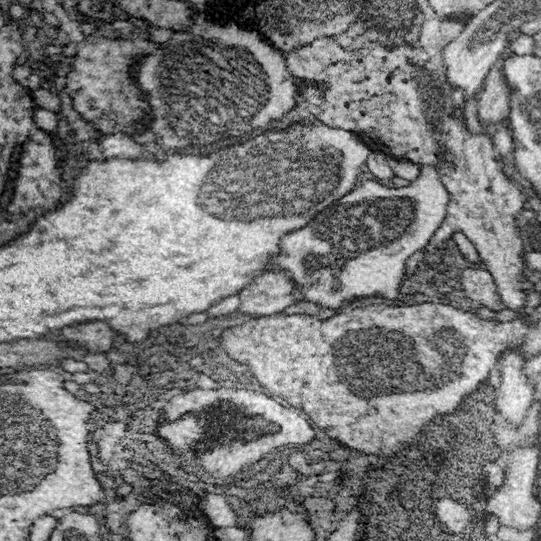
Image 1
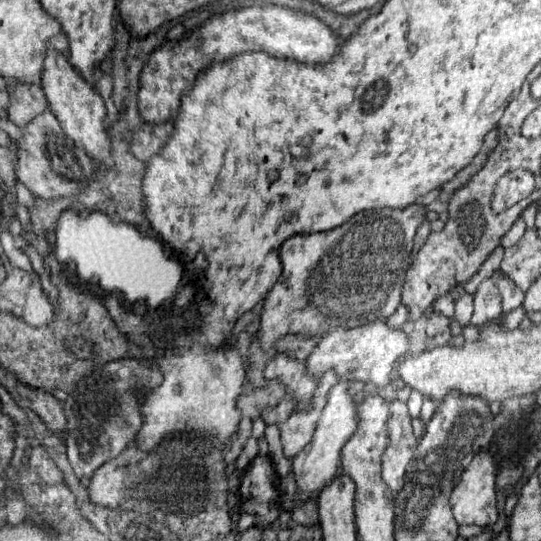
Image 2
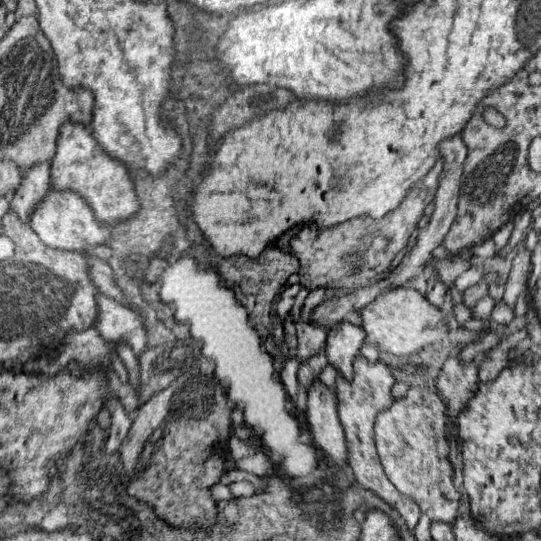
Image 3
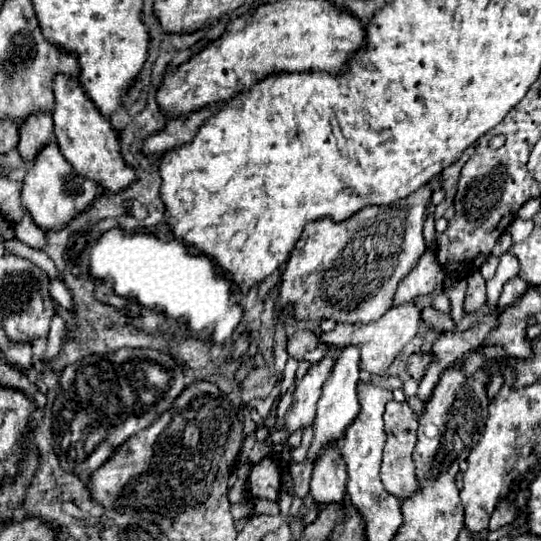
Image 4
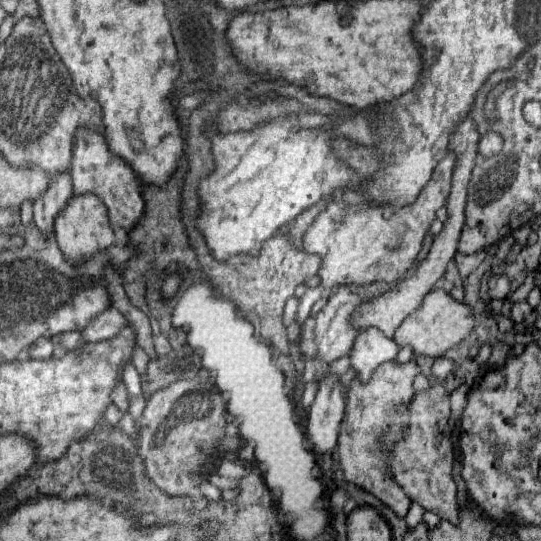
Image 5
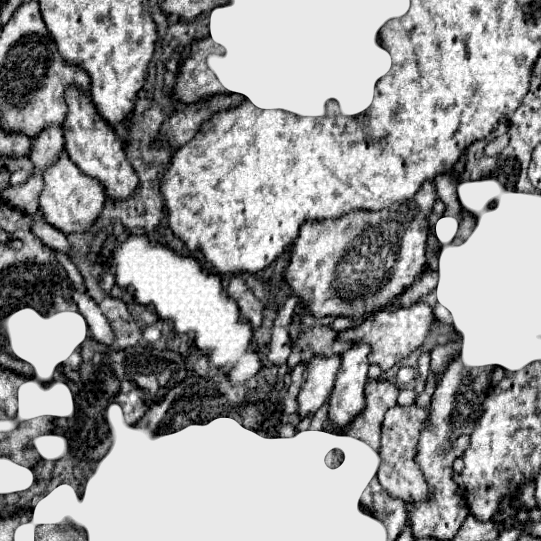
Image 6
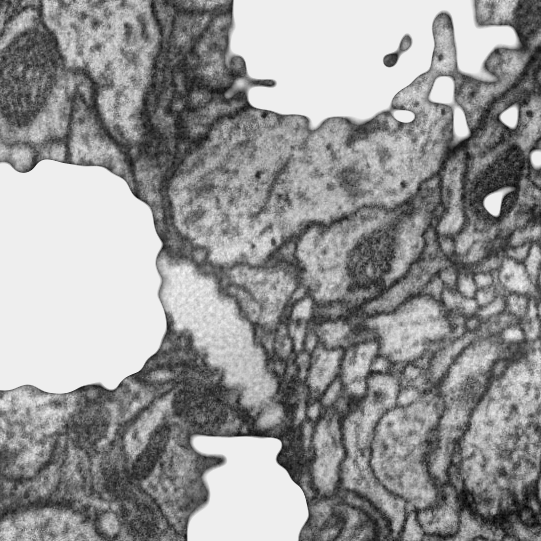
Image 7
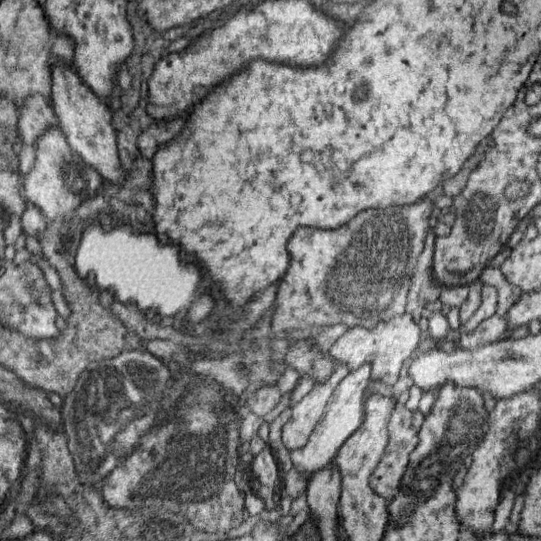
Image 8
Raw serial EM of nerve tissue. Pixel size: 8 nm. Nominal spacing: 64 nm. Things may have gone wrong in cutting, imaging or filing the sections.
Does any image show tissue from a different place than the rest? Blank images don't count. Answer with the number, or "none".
1

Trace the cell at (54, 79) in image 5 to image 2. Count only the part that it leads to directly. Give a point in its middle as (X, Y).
(15, 38)

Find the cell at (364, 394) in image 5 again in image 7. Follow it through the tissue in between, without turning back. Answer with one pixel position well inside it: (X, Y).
(383, 389)

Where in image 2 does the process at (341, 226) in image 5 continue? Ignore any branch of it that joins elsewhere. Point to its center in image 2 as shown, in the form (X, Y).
(356, 272)

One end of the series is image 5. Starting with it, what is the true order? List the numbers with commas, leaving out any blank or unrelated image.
5, 3, 7, 6, 4, 8, 2

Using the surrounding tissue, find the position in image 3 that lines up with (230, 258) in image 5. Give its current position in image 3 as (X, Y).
(233, 253)

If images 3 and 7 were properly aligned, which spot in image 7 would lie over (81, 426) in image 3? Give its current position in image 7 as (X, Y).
(84, 411)

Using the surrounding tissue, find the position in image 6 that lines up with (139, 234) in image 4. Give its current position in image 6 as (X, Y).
(138, 232)

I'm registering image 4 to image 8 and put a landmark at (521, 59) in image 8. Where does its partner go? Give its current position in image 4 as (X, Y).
(530, 59)

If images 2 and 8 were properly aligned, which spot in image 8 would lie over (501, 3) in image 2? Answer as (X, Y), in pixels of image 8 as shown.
(491, 10)

